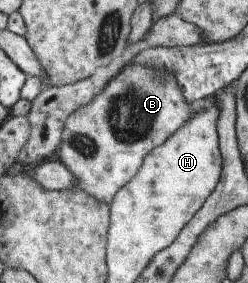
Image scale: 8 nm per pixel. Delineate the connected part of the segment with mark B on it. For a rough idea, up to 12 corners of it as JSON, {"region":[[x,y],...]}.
{"region":[[126,65],[66,119],[72,191],[110,206],[196,111],[170,71]]}

